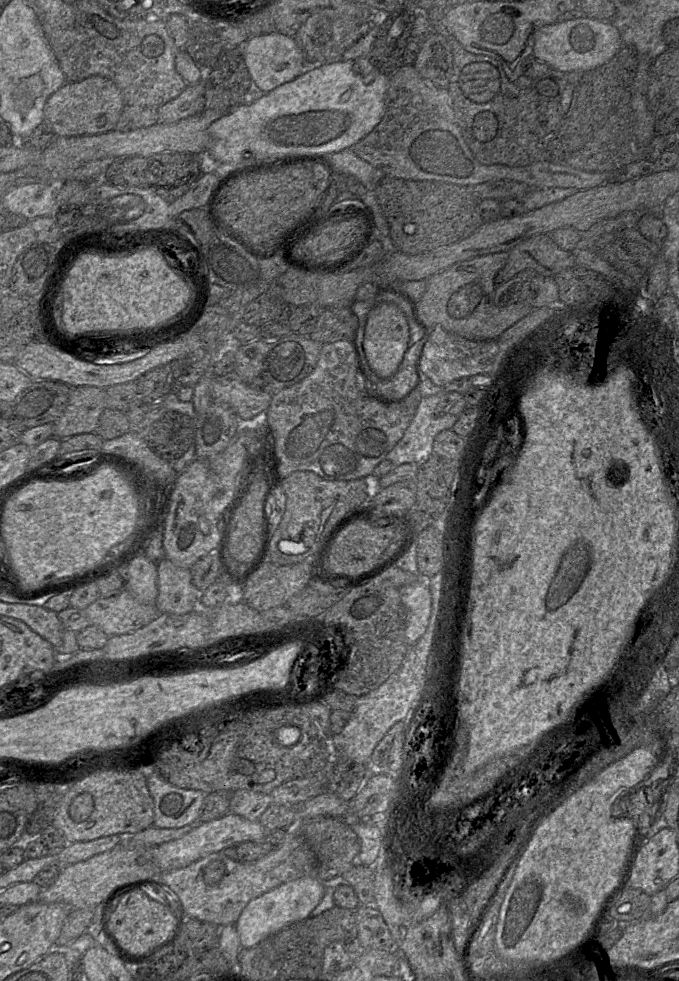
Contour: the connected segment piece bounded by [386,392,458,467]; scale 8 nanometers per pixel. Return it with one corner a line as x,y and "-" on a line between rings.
442,392
421,399
409,427
386,456
395,467
425,463
433,454
434,438
442,431
452,429
458,420
457,415
437,414
441,397

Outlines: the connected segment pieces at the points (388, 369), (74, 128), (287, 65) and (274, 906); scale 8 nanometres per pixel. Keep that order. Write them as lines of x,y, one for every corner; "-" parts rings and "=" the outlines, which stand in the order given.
381,302
370,310
367,315
362,346
369,367
379,378
391,378
397,372
409,347
409,336
407,317
398,305
=
91,76
80,82
66,82
51,95
44,106
44,123
52,128
56,137
99,135
115,130
125,107
122,92
113,81
102,76
=
281,33
251,36
244,41
244,61
254,85
254,94
268,93
294,80
307,67
306,56
296,38
=
306,876
285,882
251,900
235,923
241,946
252,948
289,925
309,918
313,909
322,900
325,887
337,887
340,884
347,884
342,876
325,882
316,876

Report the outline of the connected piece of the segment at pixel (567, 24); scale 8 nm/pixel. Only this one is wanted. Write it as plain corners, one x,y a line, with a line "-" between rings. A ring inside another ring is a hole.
578,18
539,28
534,34
533,57
562,73
587,72
609,62
623,46
611,21

